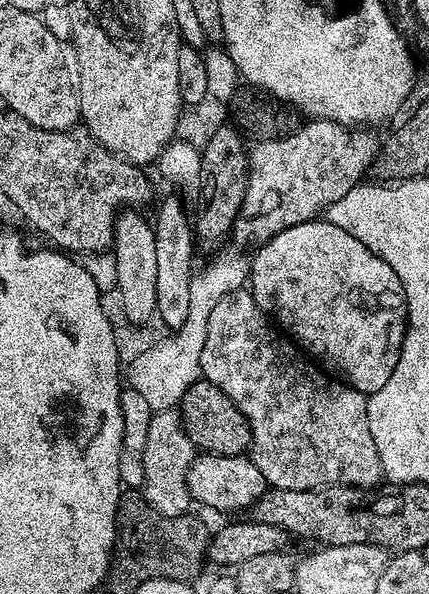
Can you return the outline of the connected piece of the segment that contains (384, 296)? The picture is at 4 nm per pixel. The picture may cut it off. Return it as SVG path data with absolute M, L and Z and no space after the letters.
M322 218L313 219L310 223L293 225L281 233L277 233L277 237L273 237L267 243L262 244L255 253L255 260L252 258L249 263L249 290L259 308L270 313L276 324L282 325L284 323L287 326L285 328L286 334L322 370L338 377L348 387L357 389L362 395L370 397L373 393L377 393L381 389L381 385L385 385L385 381L389 381L393 369L397 369L397 361L401 357L403 335L407 332L407 298L397 273L393 273L393 269L389 269L389 265L385 265L385 261L381 261L381 257L377 257L372 251L365 249L365 245L361 245L361 241L357 237L345 233L345 229L337 229L337 225L328 223Z

